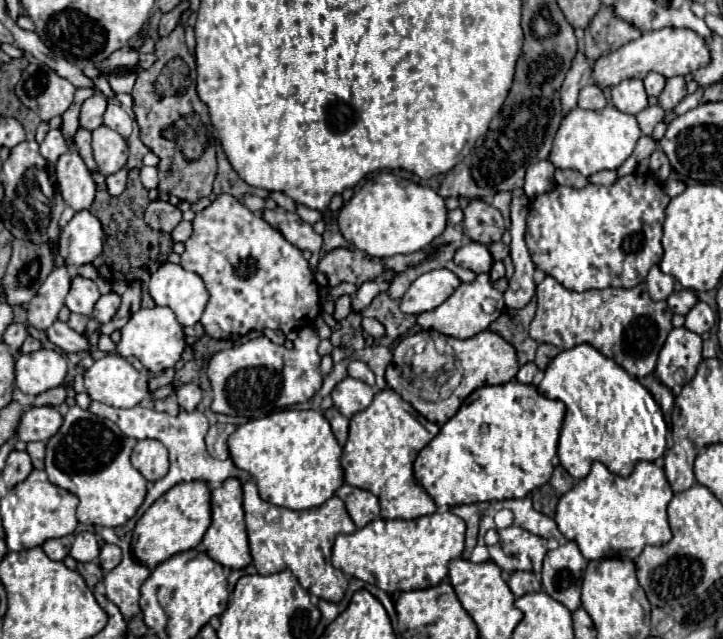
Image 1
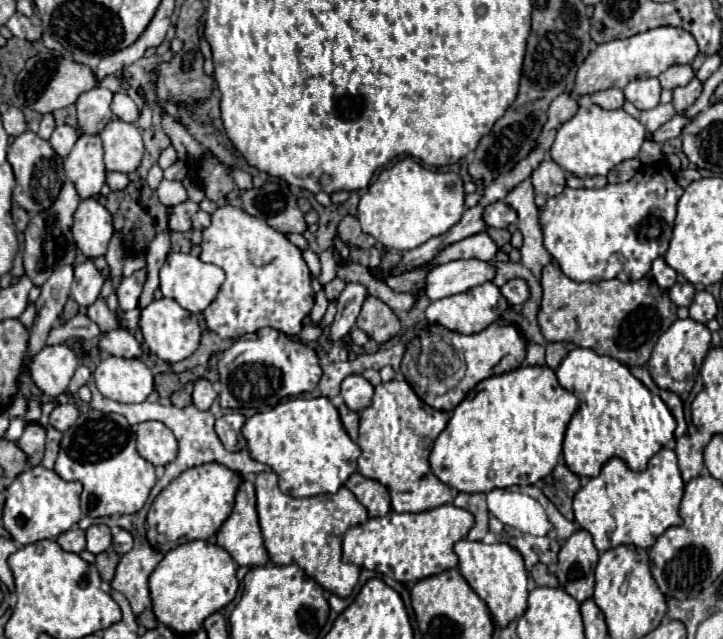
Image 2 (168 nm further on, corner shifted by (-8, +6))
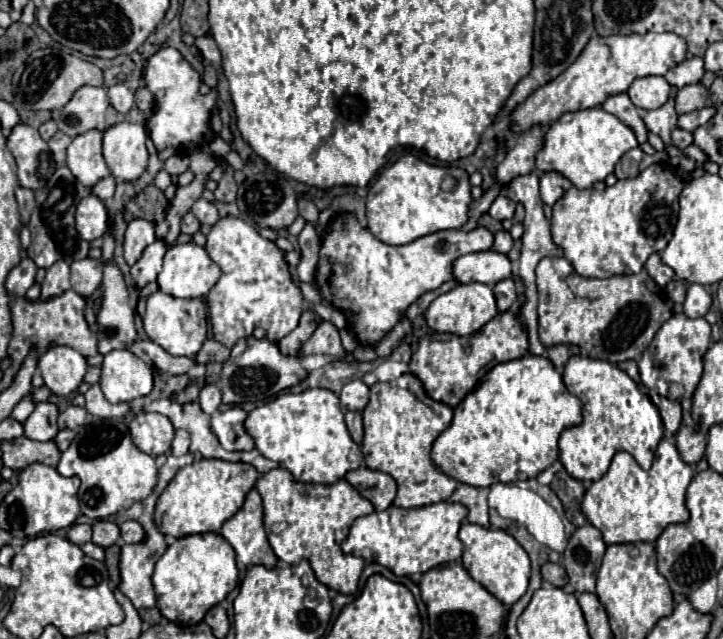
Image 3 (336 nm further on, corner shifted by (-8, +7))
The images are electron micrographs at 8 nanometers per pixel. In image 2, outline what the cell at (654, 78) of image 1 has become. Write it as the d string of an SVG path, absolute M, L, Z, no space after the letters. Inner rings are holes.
M673 65L659 75L659 81L663 89L675 89L675 87L687 85L693 77L695 77L695 71L691 69L691 65Z

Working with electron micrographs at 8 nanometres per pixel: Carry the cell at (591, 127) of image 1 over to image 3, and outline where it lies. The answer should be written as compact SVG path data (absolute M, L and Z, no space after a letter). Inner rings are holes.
M587 108L563 114L545 132L545 146L537 154L537 168L541 172L555 170L569 178L577 188L591 188L595 182L605 180L625 152L637 148L635 132L617 116L603 108Z

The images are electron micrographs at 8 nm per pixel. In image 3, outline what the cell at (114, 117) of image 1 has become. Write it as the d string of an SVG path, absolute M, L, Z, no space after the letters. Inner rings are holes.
M115 84L107 90L107 96L109 96L109 102L111 106L121 112L121 114L127 114L133 104L135 104L135 98L133 98L133 92L125 86L125 84Z

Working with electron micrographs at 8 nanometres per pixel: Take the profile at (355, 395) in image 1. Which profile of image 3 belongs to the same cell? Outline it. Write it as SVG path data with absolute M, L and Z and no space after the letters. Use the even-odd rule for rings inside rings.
M351 380L339 394L341 406L347 410L363 410L369 402L369 386L363 380Z

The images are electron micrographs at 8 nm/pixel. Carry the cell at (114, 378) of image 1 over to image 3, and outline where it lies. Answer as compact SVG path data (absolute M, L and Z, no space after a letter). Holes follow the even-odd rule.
M113 350L101 364L99 386L109 402L131 402L153 388L153 372L129 350Z

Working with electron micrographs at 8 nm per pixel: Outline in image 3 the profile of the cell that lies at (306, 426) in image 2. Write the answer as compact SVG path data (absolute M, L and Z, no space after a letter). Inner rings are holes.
M315 388L299 394L285 392L273 402L255 408L247 416L245 428L249 436L253 436L255 448L267 460L289 470L297 482L335 484L347 472L357 470L363 464L363 454L345 426L339 398L331 390Z

